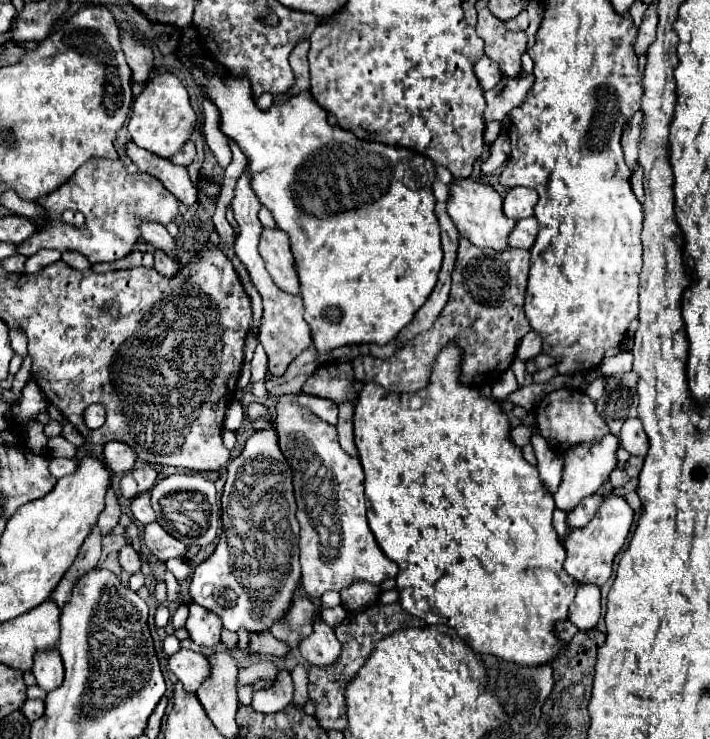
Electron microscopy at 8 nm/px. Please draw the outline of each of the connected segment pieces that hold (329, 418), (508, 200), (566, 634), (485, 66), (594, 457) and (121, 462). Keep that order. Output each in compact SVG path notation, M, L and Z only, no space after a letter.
M301 393L299 395L299 403L309 407L315 415L319 415L325 423L329 425L337 425L337 405L329 399L321 399L321 397L313 397L313 395L307 395L307 393Z
M515 187L503 199L503 209L507 217L525 219L533 215L533 207L537 203L537 191L529 187Z
M557 621L557 623L555 623L555 633L557 633L557 637L559 637L563 643L569 643L577 631L579 631L579 629L575 629L575 625L571 625L569 621Z
M479 57L475 63L475 75L481 83L481 87L485 91L493 89L499 81L501 81L501 73L499 73L499 65L495 65L495 61L491 61L489 57Z
M607 435L603 437L601 441L595 441L587 447L587 443L583 445L575 445L571 449L565 451L563 459L565 459L565 467L563 467L563 481L559 485L559 491L555 493L555 503L557 503L557 509L561 511L571 511L577 507L577 503L583 499L583 497L589 497L593 493L597 493L601 489L601 485L609 479L609 473L615 469L617 465L617 457L615 457L615 451L619 447L619 441L615 435Z
M111 441L105 445L103 449L103 459L109 465L109 469L117 475L123 475L127 471L131 471L137 463L137 453L127 445L127 443L119 443L119 441Z

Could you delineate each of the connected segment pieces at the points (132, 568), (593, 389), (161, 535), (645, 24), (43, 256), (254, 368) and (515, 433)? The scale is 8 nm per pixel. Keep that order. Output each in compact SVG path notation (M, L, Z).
M125 545L125 547L121 547L121 551L119 551L119 565L121 565L123 571L135 573L135 571L141 569L143 561L141 561L141 557L133 551L131 545Z
M597 377L595 381L591 381L591 383L589 383L589 387L587 387L585 395L587 395L587 397L591 397L593 401L597 401L597 399L603 395L603 391L605 391L605 377Z
M159 523L145 525L143 541L159 561L167 561L167 559L173 559L173 557L183 557L183 553L187 551L187 547L179 539L171 537Z
M651 5L647 9L647 13L643 15L641 25L639 25L639 33L637 33L637 41L635 41L635 53L637 55L647 53L649 45L655 41L655 29L657 29L657 11Z
M39 251L39 253L35 253L35 255L31 255L29 259L27 259L27 263L25 263L25 273L37 273L39 269L43 269L43 267L47 267L47 265L51 265L51 263L55 263L55 261L59 261L61 259L61 253L59 251Z
M257 345L255 357L251 361L251 381L265 379L265 377L267 377L267 355L263 353L263 347Z
M519 425L517 427L511 427L510 436L513 442L522 448L530 443L532 433L533 432L532 429L530 431L530 427Z

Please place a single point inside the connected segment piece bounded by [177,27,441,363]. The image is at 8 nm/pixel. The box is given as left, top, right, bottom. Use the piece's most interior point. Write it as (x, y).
(359, 215)

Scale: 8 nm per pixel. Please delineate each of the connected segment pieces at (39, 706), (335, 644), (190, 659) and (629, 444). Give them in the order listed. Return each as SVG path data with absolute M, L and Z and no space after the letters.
M27 699L23 703L23 707L21 707L21 711L23 711L23 715L27 717L29 723L33 723L37 717L41 717L43 715L43 709L45 709L43 699Z
M319 619L311 637L305 637L299 645L301 655L315 667L329 667L339 659L341 645L335 633Z
M179 649L169 657L169 669L183 683L187 693L197 693L201 683L211 675L211 665L205 655L195 653L191 649Z
M627 419L621 427L621 435L619 435L621 447L627 449L631 455L637 457L645 457L647 449L649 449L649 441L647 435L643 431L643 425L639 419Z

